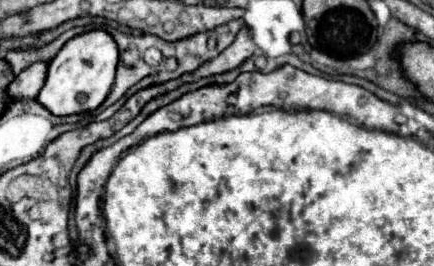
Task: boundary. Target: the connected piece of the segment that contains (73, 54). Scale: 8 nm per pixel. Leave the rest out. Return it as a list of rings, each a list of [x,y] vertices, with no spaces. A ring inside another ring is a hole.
[[[93,30],[75,36],[51,60],[37,102],[43,104],[49,112],[53,112],[53,116],[73,116],[73,114],[91,112],[97,106],[101,106],[101,102],[107,98],[115,78],[117,62],[119,62],[119,52],[113,38],[107,32]]]

